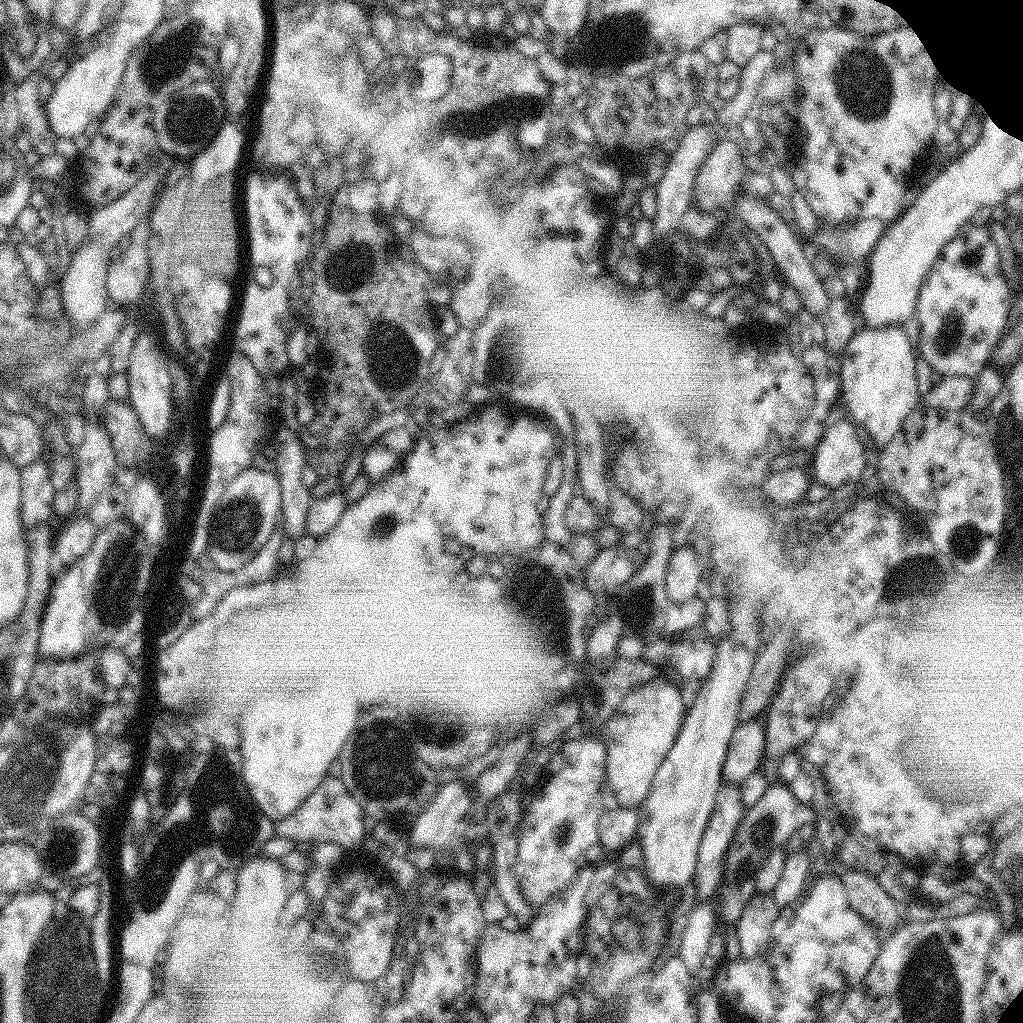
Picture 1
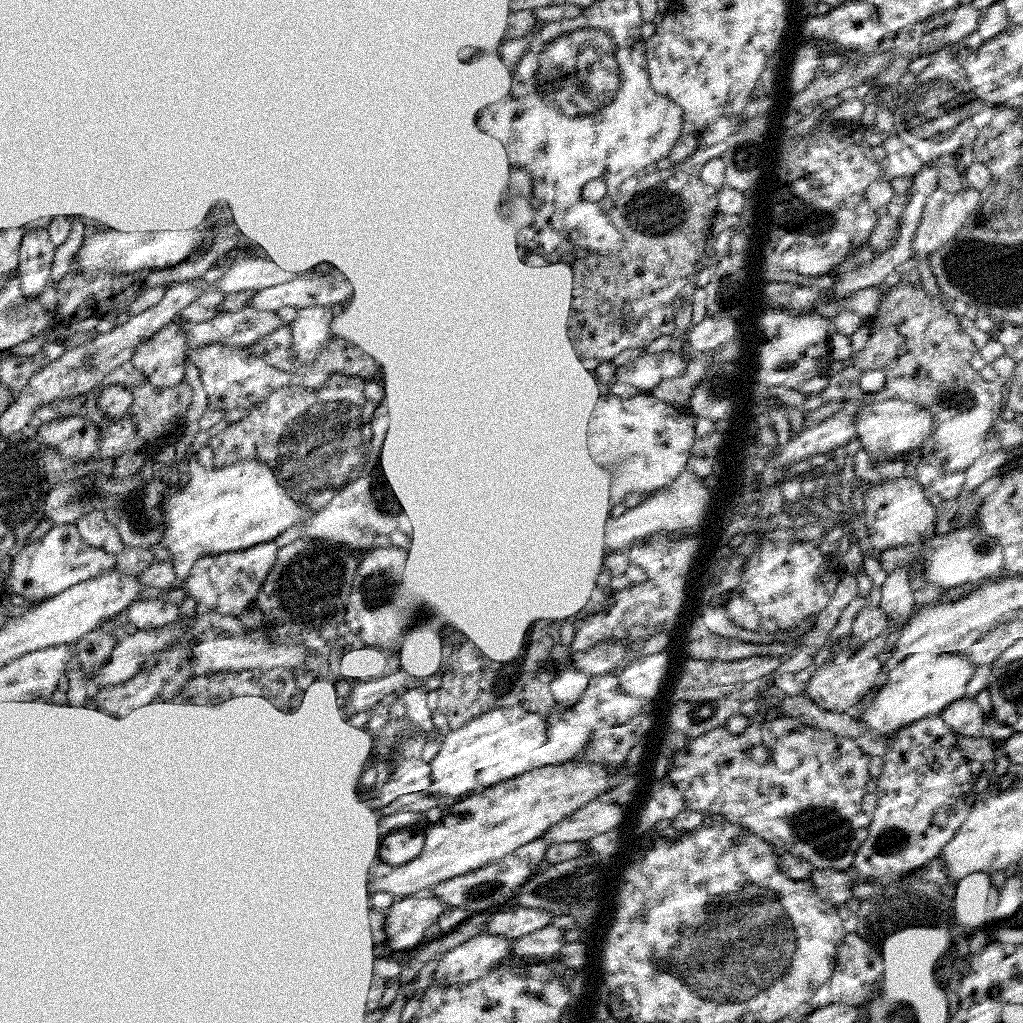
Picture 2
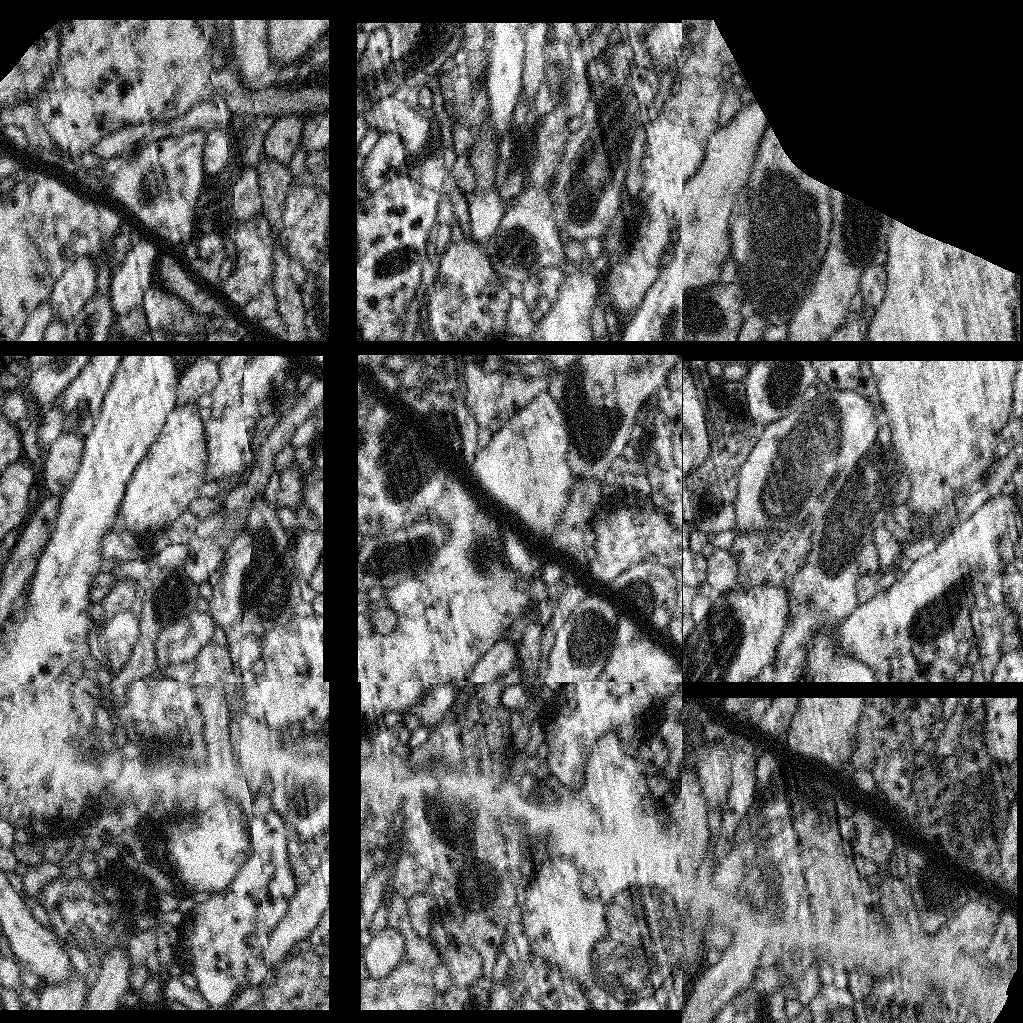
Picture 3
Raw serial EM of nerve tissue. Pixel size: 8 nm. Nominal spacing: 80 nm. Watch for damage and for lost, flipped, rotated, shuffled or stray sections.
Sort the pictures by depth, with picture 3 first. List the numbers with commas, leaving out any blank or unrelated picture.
3, 1, 2

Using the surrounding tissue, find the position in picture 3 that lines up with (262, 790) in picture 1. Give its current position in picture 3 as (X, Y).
(556, 418)

